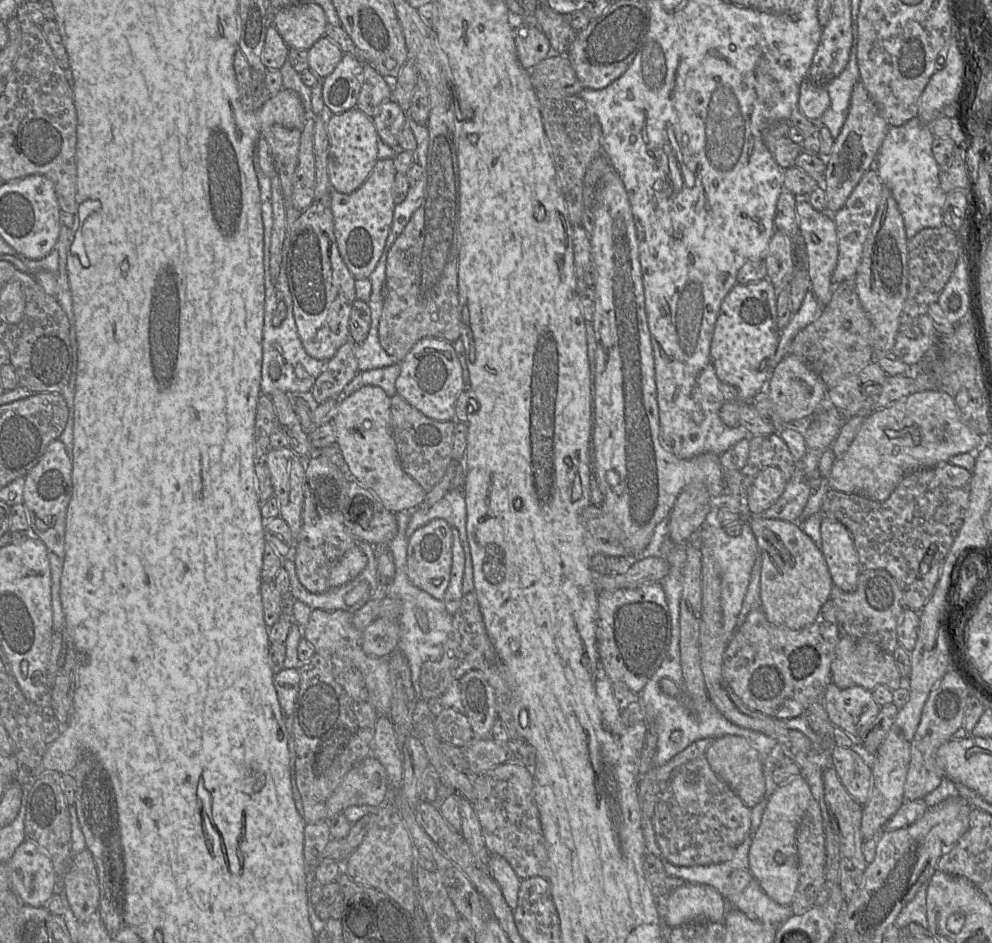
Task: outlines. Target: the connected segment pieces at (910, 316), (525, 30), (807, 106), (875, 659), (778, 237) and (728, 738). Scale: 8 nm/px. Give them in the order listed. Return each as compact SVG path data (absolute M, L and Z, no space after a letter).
M945 225L922 229L913 238L908 239L908 290L899 318L899 333L910 339L921 337L918 317L927 314L930 305L937 302L962 253L962 245L956 233Z
M519 25L514 28L514 39L518 61L526 70L553 52L549 39L538 25Z
M806 77L800 84L798 109L811 121L818 122L830 105L825 85Z
M840 638L831 664L831 676L833 683L841 689L861 686L872 691L878 685L885 685L894 691L905 686L892 654L866 639Z
M775 231L764 258L767 278L776 291L787 287L795 271L792 237Z
M724 735L714 739L705 753L712 770L751 809L757 805L766 792L762 762L756 749L740 735Z

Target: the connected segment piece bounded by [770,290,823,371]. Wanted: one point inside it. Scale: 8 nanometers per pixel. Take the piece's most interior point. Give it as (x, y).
(811, 309)

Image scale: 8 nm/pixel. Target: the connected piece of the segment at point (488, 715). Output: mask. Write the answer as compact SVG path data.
M479 670L468 671L458 681L464 714L474 738L491 737L493 724L498 718L493 688Z

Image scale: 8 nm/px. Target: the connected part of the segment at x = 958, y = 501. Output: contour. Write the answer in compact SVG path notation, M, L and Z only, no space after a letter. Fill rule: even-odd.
M950 462L940 463L905 476L883 502L828 489L821 511L823 516L836 519L850 532L859 558L859 572L886 570L896 581L907 607L920 612L935 589L943 562L962 527L969 504L971 478L971 472L962 467Z

